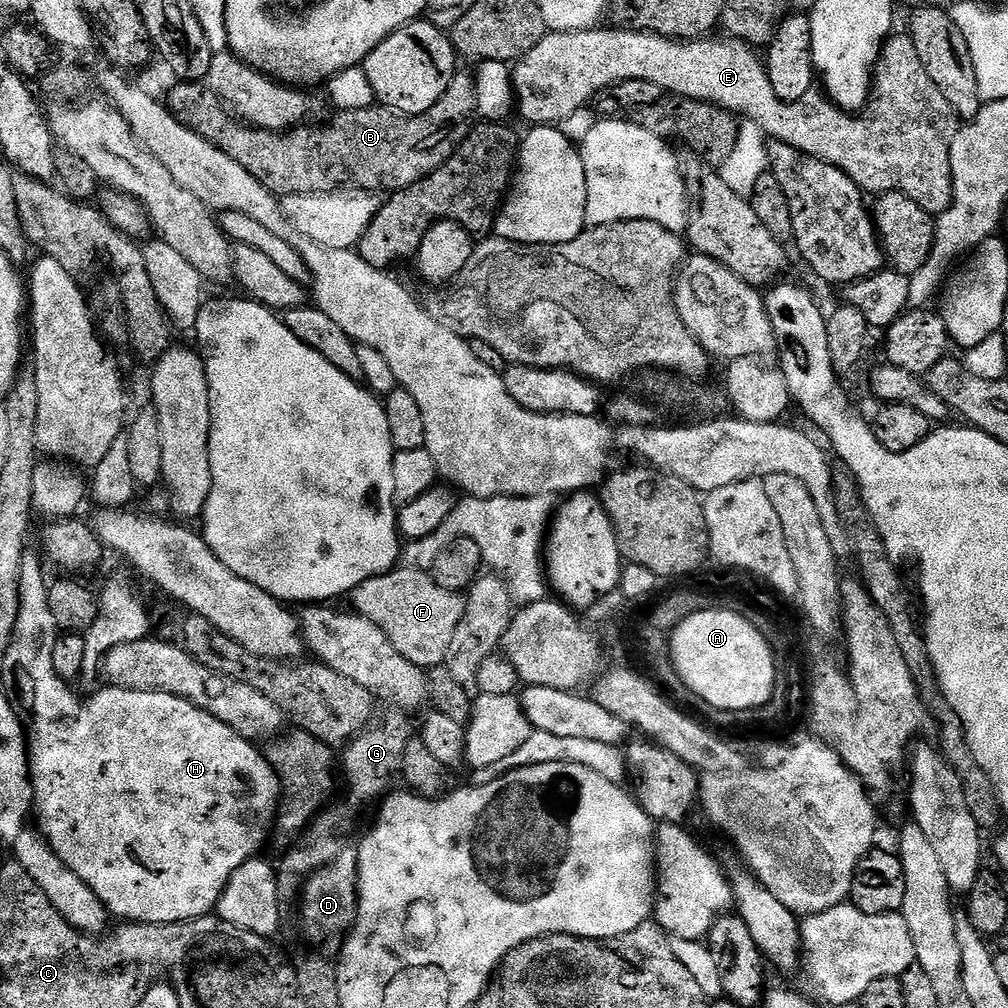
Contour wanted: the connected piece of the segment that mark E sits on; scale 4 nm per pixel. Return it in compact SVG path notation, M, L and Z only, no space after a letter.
M615 26L604 27L587 28L581 32L549 31L542 42L530 50L530 54L515 61L512 74L514 104L518 112L529 120L529 125L559 126L562 118L570 118L574 110L585 107L595 99L596 93L623 80L654 82L654 86L662 86L665 93L673 97L716 104L727 112L739 114L744 120L758 122L765 136L786 142L786 146L794 146L794 150L802 150L802 154L810 154L827 164L838 166L865 193L901 192L906 194L906 198L918 202L922 210L933 214L942 213L952 205L950 146L961 121L954 106L946 102L942 90L930 82L930 74L926 74L926 66L922 66L922 58L918 58L911 35L896 34L884 41L874 69L872 95L862 111L853 115L833 104L820 90L802 94L802 98L789 104L778 98L774 94L774 86L770 86L765 61L756 57L757 49L745 40L734 40L727 34L719 34L685 42L653 32L625 32Z

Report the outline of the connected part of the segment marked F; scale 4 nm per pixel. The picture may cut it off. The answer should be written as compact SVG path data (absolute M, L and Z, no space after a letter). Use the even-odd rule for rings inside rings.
M397 566L391 572L362 582L350 593L351 600L351 607L358 615L370 618L378 630L388 635L395 652L419 668L431 670L444 664L454 630L458 630L458 622L462 620L465 597L442 590L429 573Z

